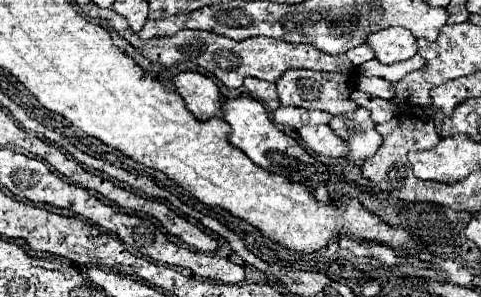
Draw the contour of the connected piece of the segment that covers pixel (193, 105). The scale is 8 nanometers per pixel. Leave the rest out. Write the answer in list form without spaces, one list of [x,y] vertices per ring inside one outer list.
[[[181,72],[175,76],[175,88],[185,100],[187,108],[195,114],[199,120],[209,120],[215,116],[223,116],[223,100],[217,84],[199,74],[199,72]]]

